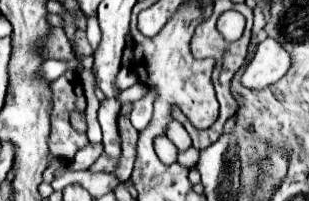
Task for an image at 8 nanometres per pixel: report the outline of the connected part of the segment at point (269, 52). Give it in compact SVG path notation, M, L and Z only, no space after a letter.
M271 37L259 43L251 65L245 67L241 83L249 89L263 89L277 83L291 67L291 55Z

